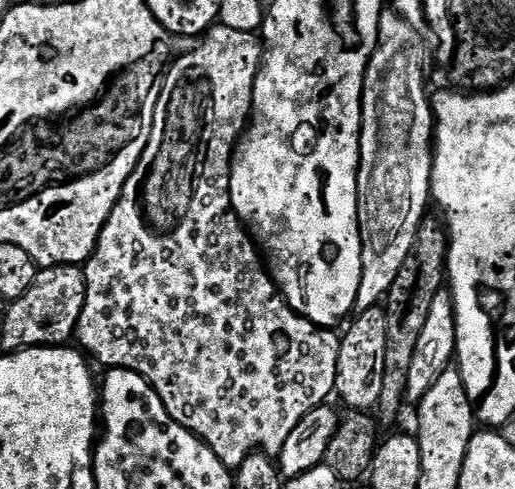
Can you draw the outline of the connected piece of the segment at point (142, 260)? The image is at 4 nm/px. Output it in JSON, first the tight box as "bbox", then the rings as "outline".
{"bbox":[75,26,341,470],"outline":[[[220,26],[210,28],[200,37],[199,43],[190,52],[180,53],[170,63],[163,77],[159,102],[155,106],[151,138],[131,178],[127,178],[119,202],[113,207],[103,226],[95,250],[83,265],[87,294],[83,314],[79,314],[75,333],[76,343],[94,361],[97,359],[99,363],[105,364],[106,369],[126,368],[142,376],[159,394],[167,414],[171,414],[171,418],[175,418],[179,426],[183,426],[188,432],[194,432],[203,443],[208,444],[215,458],[219,458],[219,462],[223,462],[223,466],[230,470],[243,466],[248,456],[260,452],[270,458],[280,457],[283,442],[287,442],[291,430],[295,430],[295,426],[299,426],[299,422],[307,418],[311,410],[326,403],[330,399],[329,395],[331,397],[334,395],[341,345],[341,336],[334,329],[320,328],[307,317],[300,316],[288,304],[285,297],[279,294],[277,283],[274,282],[268,267],[263,263],[262,253],[240,218],[233,213],[231,206],[229,172],[233,168],[233,154],[237,142],[251,119],[253,87],[262,63],[263,44],[254,33]]]}

